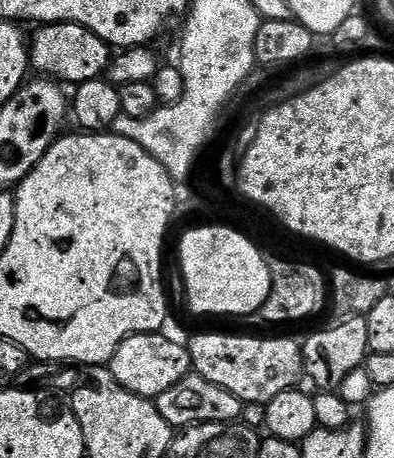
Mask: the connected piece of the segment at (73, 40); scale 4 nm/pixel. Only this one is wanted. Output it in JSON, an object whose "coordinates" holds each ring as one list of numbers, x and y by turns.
{"coordinates":[[60,21,54,25,43,25,36,31,38,33,31,37,28,46,30,66,41,72,38,74,69,87,100,81,105,77,105,72,115,53,108,43,99,39,99,35,95,35,95,31,87,31,87,27,79,23,66,21]]}

